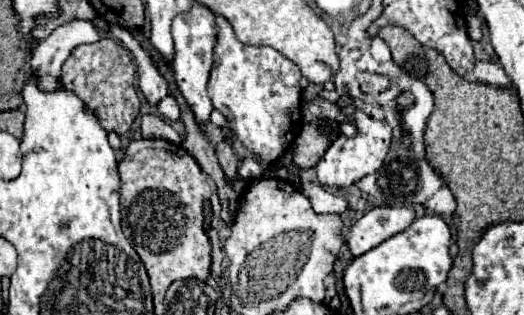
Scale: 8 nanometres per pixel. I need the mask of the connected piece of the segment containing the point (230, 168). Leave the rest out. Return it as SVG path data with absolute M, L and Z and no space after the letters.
M218 142L216 144L216 156L218 156L218 162L220 162L228 182L232 182L236 178L236 164L238 164L238 160L232 152L232 146L228 142Z

